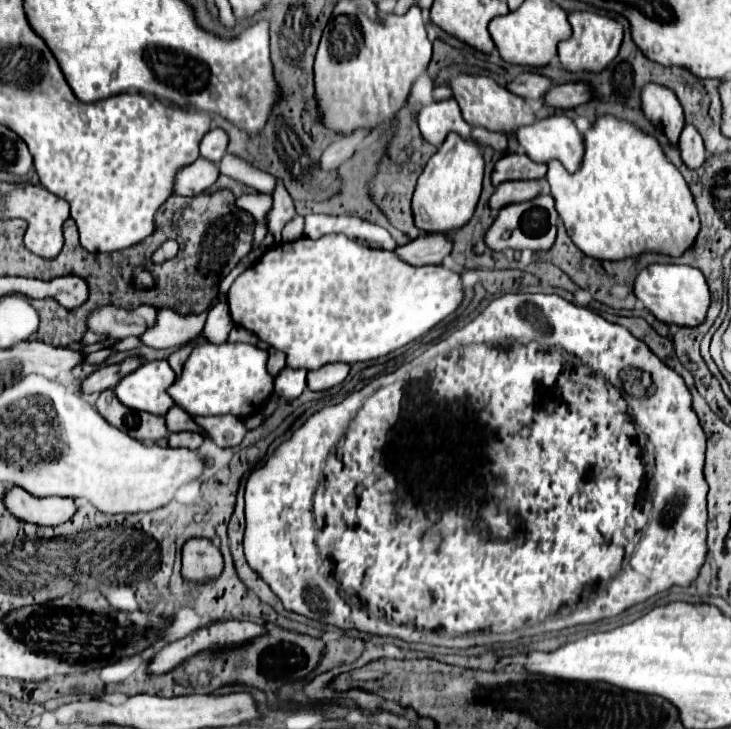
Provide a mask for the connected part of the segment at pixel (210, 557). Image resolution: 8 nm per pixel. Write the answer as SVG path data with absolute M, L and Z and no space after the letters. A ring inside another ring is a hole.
M190 538L182 548L182 576L188 580L206 580L222 572L220 550L208 538Z

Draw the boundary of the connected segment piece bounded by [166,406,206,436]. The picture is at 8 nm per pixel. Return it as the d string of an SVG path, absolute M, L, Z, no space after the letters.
M172 406L172 408L168 410L168 414L166 414L166 424L168 424L168 430L170 430L170 432L192 430L192 432L200 432L202 436L206 436L204 430L194 422L194 418L192 418L186 410L182 410L180 406Z

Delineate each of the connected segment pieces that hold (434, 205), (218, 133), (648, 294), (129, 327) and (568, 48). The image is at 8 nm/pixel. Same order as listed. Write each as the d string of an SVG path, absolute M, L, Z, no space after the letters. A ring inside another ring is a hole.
M450 132L418 178L418 186L412 198L416 224L420 224L424 232L452 232L454 228L464 226L472 218L472 212L478 204L484 166L486 162L482 146L472 138L462 138L460 134Z
M212 128L210 132L204 134L200 142L200 156L218 164L226 154L226 146L228 146L226 132L222 128Z
M650 264L638 272L634 282L636 298L662 322L674 322L678 326L698 326L704 322L710 306L710 292L704 274L694 266L684 264Z
M104 304L94 308L88 314L86 326L90 332L106 336L106 338L126 338L126 336L140 336L148 326L156 320L156 308L142 304L140 308L126 310L116 304Z
M584 10L568 12L568 20L572 24L572 36L558 44L558 56L560 56L562 68L570 70L570 72L580 72L580 70L600 72L600 70L604 70L616 58L616 52L620 50L624 26L606 14L584 12Z

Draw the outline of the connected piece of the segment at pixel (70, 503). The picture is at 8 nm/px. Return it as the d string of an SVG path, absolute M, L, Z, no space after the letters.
M10 488L6 492L6 508L14 512L14 516L20 516L20 520L28 520L32 524L40 526L58 526L68 522L76 514L76 504L72 498L38 498L26 492L24 488Z

